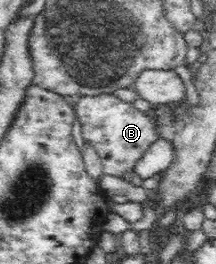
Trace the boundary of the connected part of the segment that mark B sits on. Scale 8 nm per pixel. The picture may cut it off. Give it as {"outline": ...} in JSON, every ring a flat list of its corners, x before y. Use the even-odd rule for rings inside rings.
{"outline":[[114,94,76,97,73,105,76,121,85,144,90,144,100,157,103,173,117,178,134,178,136,163,159,137,157,121,148,112,138,110]]}

